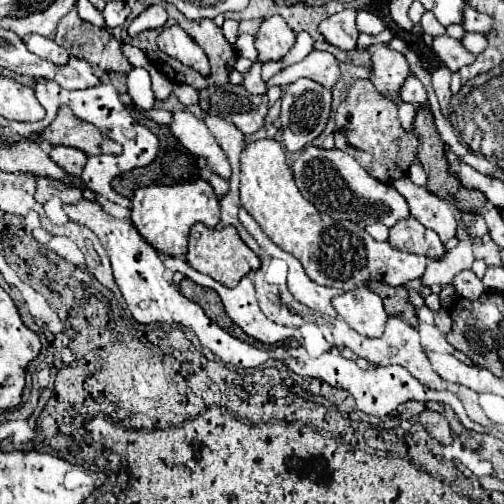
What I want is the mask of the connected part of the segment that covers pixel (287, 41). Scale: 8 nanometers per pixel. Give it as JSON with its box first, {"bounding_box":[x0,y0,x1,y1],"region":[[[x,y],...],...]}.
{"bounding_box":[255,16,295,60],"region":[[[271,16],[261,22],[259,32],[255,36],[255,48],[259,52],[259,60],[277,60],[283,58],[295,42],[295,32],[287,26],[281,16]]]}

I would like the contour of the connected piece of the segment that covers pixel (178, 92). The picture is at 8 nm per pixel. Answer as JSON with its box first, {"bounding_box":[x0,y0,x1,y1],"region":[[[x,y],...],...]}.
{"bounding_box":[173,84,199,106],"region":[[[175,84],[173,92],[179,98],[179,102],[185,104],[185,106],[193,106],[193,104],[199,102],[199,92],[189,84]]]}

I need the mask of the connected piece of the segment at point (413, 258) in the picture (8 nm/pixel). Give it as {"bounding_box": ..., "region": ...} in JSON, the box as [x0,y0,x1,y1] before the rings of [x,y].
{"bounding_box":[241,138,427,290],"region":[[[273,138],[251,140],[245,144],[245,150],[241,152],[241,206],[257,220],[257,224],[263,228],[263,232],[279,248],[283,248],[285,252],[299,258],[307,276],[321,286],[353,290],[357,286],[365,286],[369,280],[381,280],[381,282],[387,282],[391,286],[401,286],[413,278],[421,278],[425,272],[427,256],[395,250],[389,246],[389,242],[375,242],[365,232],[365,228],[361,228],[359,224],[353,224],[349,220],[337,224],[335,220],[331,220],[331,216],[317,212],[317,208],[309,200],[305,200],[301,196],[301,192],[297,190],[293,174],[285,164],[283,146]]]}

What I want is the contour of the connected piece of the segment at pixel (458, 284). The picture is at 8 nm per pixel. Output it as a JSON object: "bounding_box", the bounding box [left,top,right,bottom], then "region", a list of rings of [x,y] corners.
{"bounding_box":[453,270,485,300],"region":[[[463,270],[463,272],[459,272],[459,274],[453,278],[453,286],[455,286],[457,296],[469,298],[469,300],[475,300],[475,298],[479,298],[479,296],[485,292],[485,286],[483,286],[481,278],[477,278],[477,276],[473,274],[473,270]]]}

